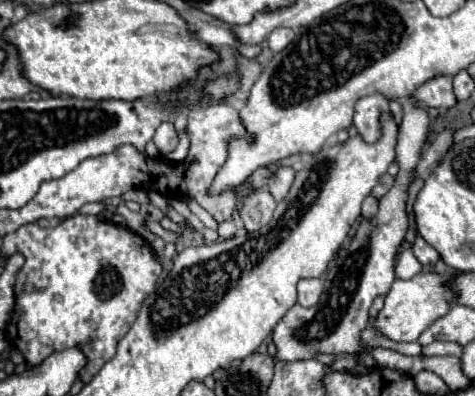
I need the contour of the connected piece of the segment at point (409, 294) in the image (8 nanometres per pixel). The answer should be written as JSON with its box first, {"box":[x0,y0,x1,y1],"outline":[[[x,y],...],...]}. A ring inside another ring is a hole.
{"box":[375,269,459,341],"outline":[[[449,269],[445,273],[419,273],[409,281],[401,281],[397,279],[387,297],[385,297],[385,307],[383,311],[377,315],[375,327],[377,331],[381,331],[383,335],[387,335],[393,341],[417,341],[417,337],[439,317],[443,317],[451,305],[455,303],[455,289],[453,289],[453,279],[459,275],[457,269]]]}

